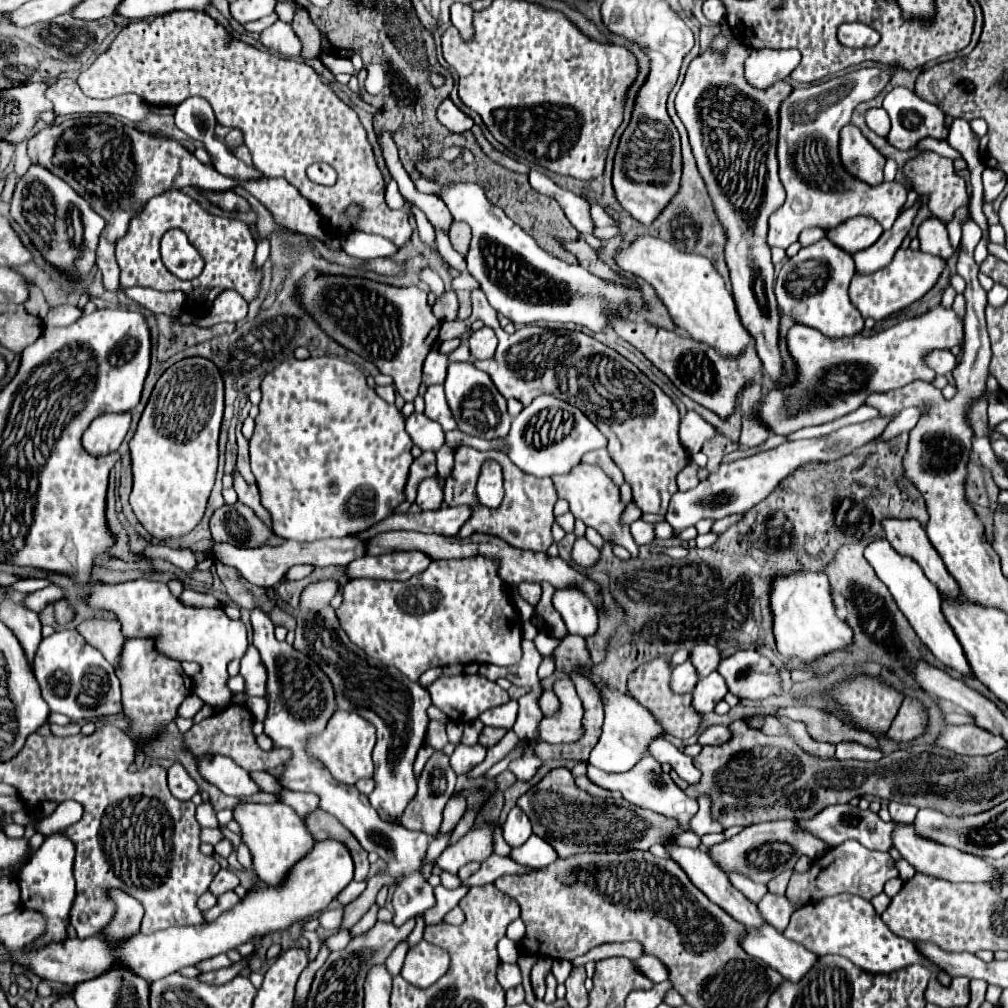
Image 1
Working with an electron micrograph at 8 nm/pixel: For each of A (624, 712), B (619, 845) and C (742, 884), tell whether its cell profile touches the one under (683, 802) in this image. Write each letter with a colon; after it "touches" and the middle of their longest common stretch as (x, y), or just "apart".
A: touches (615, 772)
B: touches (653, 811)
C: apart

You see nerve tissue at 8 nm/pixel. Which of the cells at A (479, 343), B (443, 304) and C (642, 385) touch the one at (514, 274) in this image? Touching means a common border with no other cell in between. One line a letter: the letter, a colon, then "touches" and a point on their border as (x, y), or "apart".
A: apart
B: apart
C: touches (487, 300)

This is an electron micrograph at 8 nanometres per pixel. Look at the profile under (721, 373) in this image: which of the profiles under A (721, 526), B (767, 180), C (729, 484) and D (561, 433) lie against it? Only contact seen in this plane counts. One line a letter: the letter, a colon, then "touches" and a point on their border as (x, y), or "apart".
A: apart
B: touches (758, 356)
C: apart
D: apart

